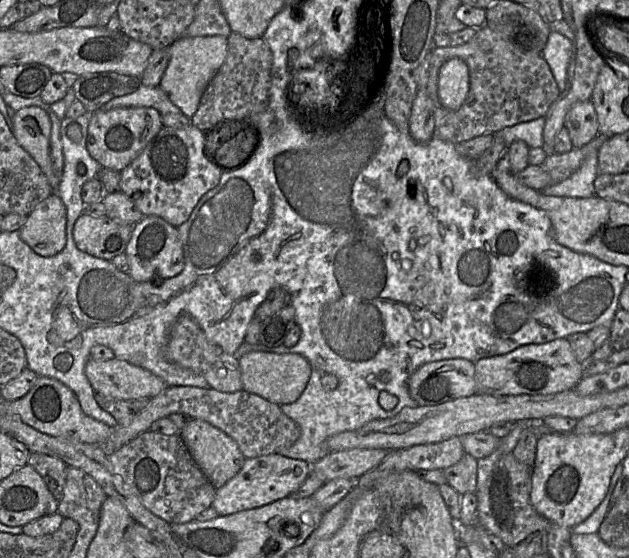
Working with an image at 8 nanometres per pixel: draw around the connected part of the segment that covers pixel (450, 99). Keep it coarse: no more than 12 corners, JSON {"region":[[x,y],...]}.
{"region":[[460,58],[447,60],[438,73],[438,98],[455,111],[470,86]]}

